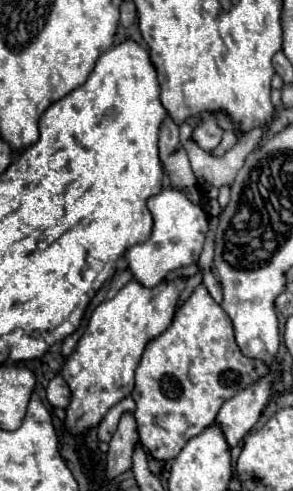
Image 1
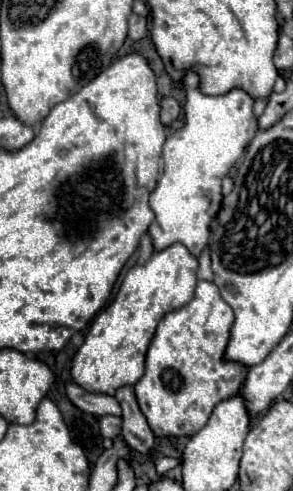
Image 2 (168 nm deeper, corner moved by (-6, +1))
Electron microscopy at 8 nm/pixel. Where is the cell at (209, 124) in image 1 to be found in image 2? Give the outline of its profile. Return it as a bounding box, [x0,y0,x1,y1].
[149,74,257,256]

